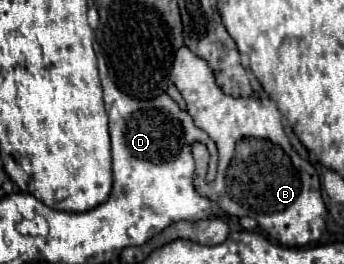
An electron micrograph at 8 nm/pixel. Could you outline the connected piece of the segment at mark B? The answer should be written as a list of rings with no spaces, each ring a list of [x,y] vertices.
[[[185,46],[175,56],[171,80],[183,94],[197,126],[215,140],[219,150],[217,178],[205,184],[201,194],[217,202],[227,214],[255,218],[259,228],[265,228],[271,238],[279,238],[283,246],[317,242],[325,228],[325,204],[317,188],[319,180],[313,168],[291,150],[277,106],[253,98],[227,96],[215,84],[209,62]]]

